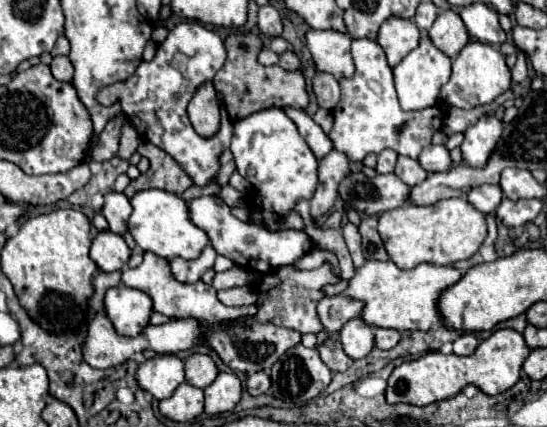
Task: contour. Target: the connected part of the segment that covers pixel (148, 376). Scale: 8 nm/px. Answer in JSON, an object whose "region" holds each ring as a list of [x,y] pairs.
{"region":[[[157,354],[155,358],[139,364],[137,382],[157,400],[171,398],[177,386],[185,382],[183,360],[175,354]]]}

